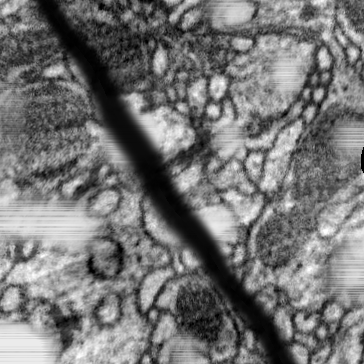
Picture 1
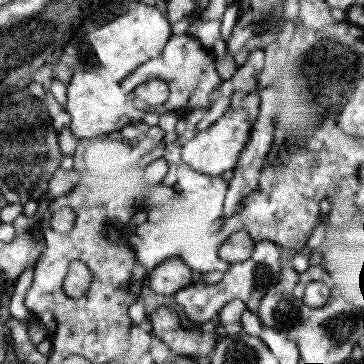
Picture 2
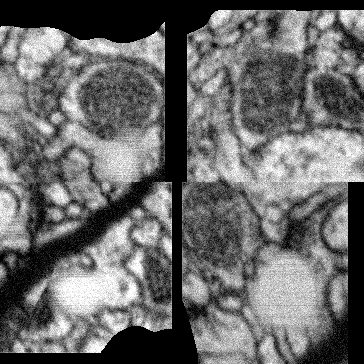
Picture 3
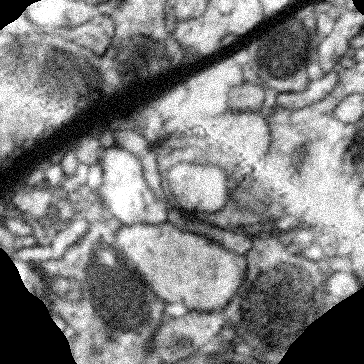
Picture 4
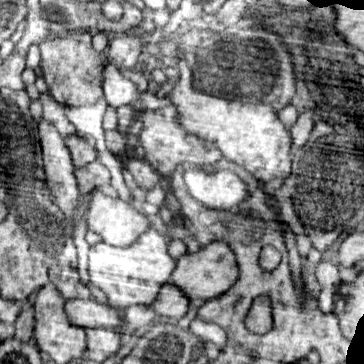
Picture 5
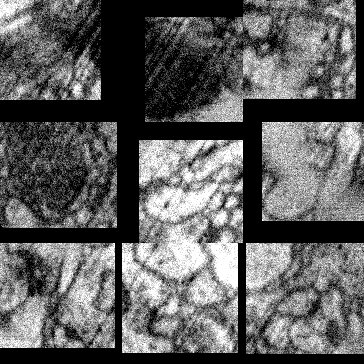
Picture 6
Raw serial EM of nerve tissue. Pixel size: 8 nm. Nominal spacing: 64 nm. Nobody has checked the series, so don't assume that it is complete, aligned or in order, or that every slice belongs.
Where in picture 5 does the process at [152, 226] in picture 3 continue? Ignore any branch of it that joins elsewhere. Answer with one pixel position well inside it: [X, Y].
[25, 322]

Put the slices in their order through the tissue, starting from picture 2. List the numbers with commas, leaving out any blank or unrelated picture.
2, 6, 5, 1, 4, 3

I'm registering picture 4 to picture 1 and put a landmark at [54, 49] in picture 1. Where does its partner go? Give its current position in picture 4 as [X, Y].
[208, 351]

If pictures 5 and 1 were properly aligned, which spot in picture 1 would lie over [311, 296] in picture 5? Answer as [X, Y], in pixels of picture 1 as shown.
[41, 251]

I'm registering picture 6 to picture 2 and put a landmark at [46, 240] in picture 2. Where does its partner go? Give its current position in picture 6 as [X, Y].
[84, 256]

